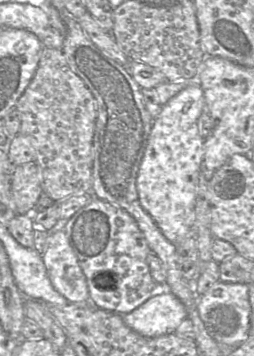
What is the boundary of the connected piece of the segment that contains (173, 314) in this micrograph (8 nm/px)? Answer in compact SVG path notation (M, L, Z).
M167 291L150 297L137 309L121 316L123 322L138 334L159 337L174 333L187 318L187 310L174 294Z

